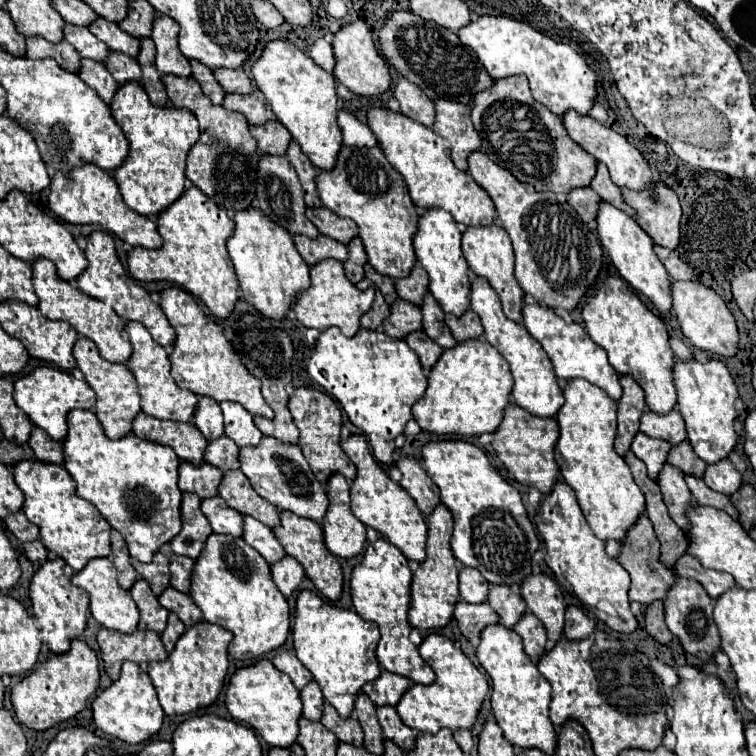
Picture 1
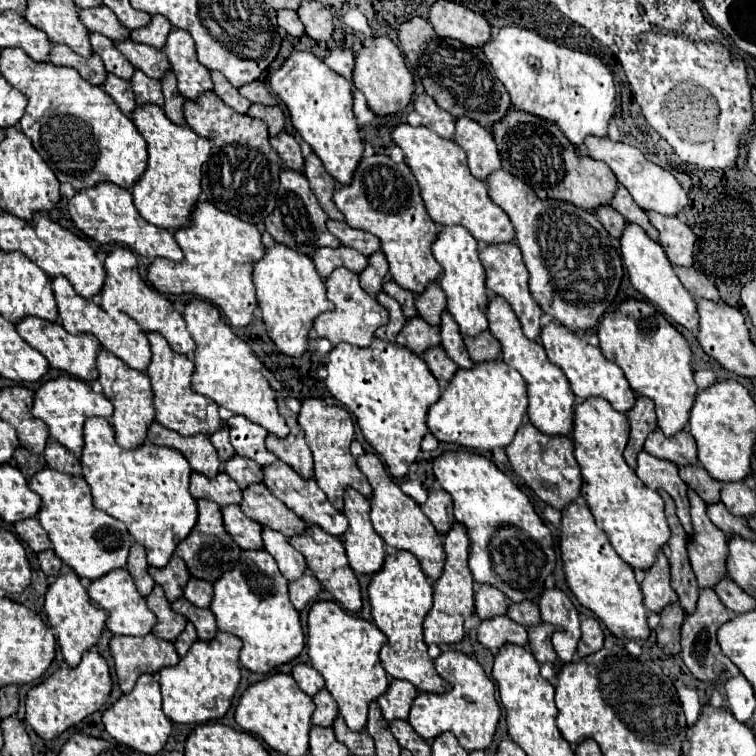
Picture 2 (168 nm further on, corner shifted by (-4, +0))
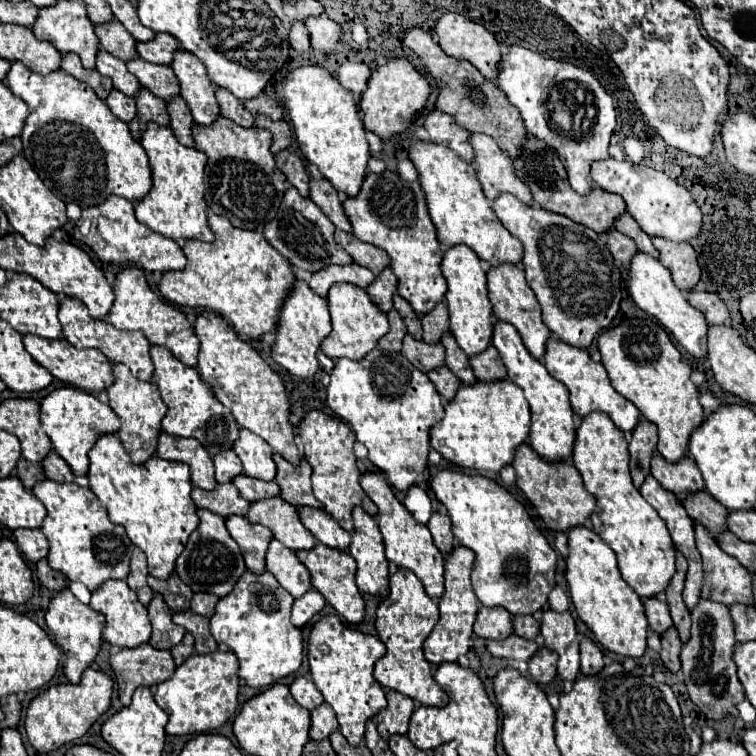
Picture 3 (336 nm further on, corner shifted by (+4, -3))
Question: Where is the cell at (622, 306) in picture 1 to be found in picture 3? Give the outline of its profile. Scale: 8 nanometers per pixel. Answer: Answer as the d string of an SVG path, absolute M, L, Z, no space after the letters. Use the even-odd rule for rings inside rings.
M625 319L617 327L605 329L597 337L601 363L609 373L611 385L627 397L645 419L657 425L659 443L657 451L667 461L679 461L687 453L687 443L693 427L705 417L697 401L697 387L691 381L691 367L673 345L665 329L651 319Z

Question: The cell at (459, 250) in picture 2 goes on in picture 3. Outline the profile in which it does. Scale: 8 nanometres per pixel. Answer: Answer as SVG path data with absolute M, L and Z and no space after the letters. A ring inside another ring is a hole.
M465 245L449 247L443 253L441 271L447 281L445 301L449 305L449 329L455 335L457 345L467 355L477 355L479 351L487 349L493 333L493 311L487 299L487 281L485 281L485 271L481 267L481 259L473 253L473 249Z

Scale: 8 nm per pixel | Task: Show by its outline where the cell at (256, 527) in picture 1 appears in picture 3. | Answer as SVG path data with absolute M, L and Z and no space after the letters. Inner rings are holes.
M277 539L269 541L267 569L293 597L301 597L311 587L307 567L297 559L297 555L291 549L277 543Z

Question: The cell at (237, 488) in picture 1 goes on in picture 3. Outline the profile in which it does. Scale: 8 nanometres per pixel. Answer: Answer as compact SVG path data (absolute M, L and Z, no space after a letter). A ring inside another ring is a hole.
M271 497L251 503L245 517L251 523L269 527L273 531L273 537L293 551L309 549L317 543L317 539L299 521L295 507L281 497Z

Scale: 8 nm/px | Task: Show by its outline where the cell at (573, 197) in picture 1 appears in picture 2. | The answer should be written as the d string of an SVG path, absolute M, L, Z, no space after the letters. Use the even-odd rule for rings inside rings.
M609 206L609 208L597 208L595 214L599 216L599 220L601 220L601 224L605 226L605 230L607 230L613 238L619 240L621 234L623 234L623 230L625 230L627 220L625 220L617 210L613 210L611 206Z

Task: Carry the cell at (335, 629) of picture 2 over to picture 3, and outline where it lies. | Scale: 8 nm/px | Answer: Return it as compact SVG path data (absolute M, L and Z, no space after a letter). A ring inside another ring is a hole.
M325 615L311 627L307 657L313 683L333 707L339 731L351 745L359 745L363 741L365 721L387 705L385 691L373 677L373 665L381 655L385 655L385 645L379 637L347 627L337 615Z

